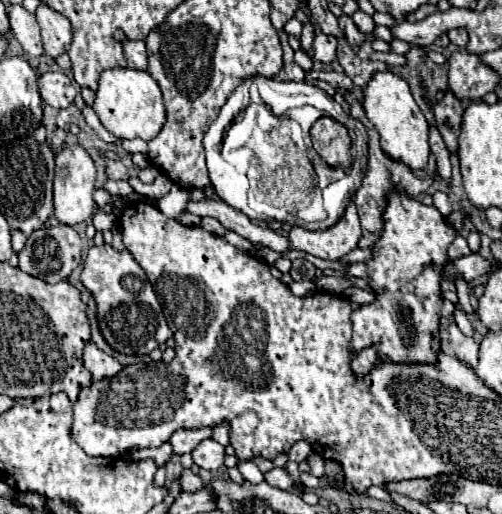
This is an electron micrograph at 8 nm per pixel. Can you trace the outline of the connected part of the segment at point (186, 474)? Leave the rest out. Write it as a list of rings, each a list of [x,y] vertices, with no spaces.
[[[184,469],[182,475],[180,475],[180,485],[182,485],[182,491],[198,491],[204,487],[202,479],[198,475],[194,475],[190,469]]]

